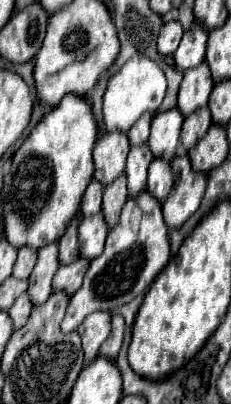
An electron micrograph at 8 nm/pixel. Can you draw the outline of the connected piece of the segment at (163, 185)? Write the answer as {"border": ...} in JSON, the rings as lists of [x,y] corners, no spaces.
{"border":[[[152,160],[152,168],[148,168],[148,192],[152,192],[152,196],[160,202],[164,202],[168,198],[168,192],[174,186],[174,176],[172,176],[172,168],[170,162],[166,160]]]}

